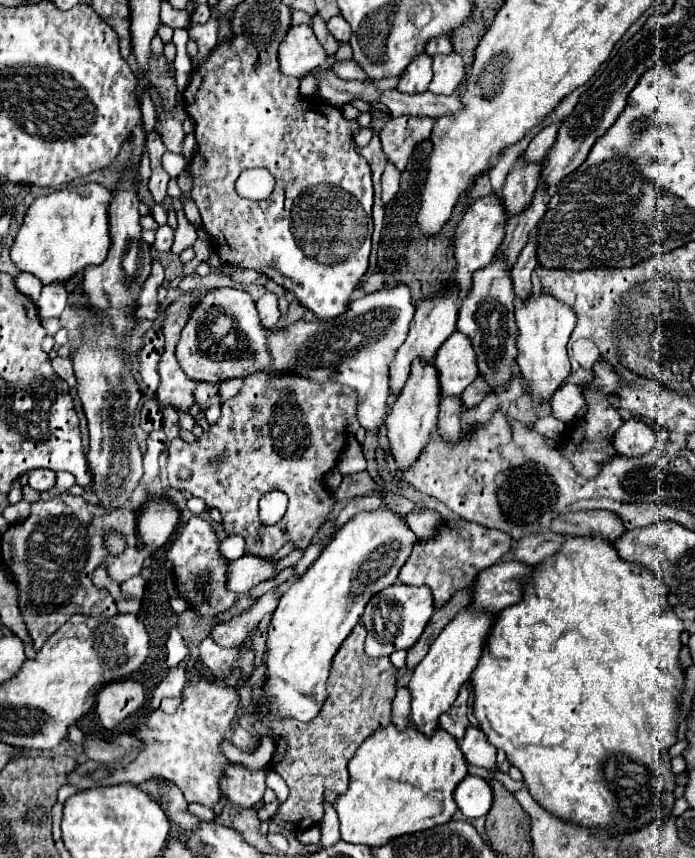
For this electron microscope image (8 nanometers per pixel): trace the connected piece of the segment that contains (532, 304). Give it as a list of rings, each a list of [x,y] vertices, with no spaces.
[[[549,295],[531,297],[515,311],[519,337],[517,337],[517,349],[519,349],[519,369],[523,377],[525,393],[533,397],[535,403],[549,403],[549,399],[555,395],[555,391],[563,385],[567,375],[571,373],[569,357],[567,357],[567,341],[575,327],[575,313],[557,299],[551,299]]]

